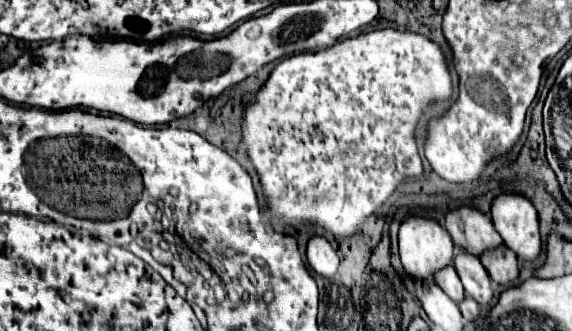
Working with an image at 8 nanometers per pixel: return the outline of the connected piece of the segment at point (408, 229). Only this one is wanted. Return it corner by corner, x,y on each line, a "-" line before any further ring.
409,215
403,219
401,227
399,227
399,255
401,255
401,263
405,267
405,271
411,277
433,277
435,271
443,269
445,265
453,263
453,241
447,233
447,229
431,217
419,217
419,215

